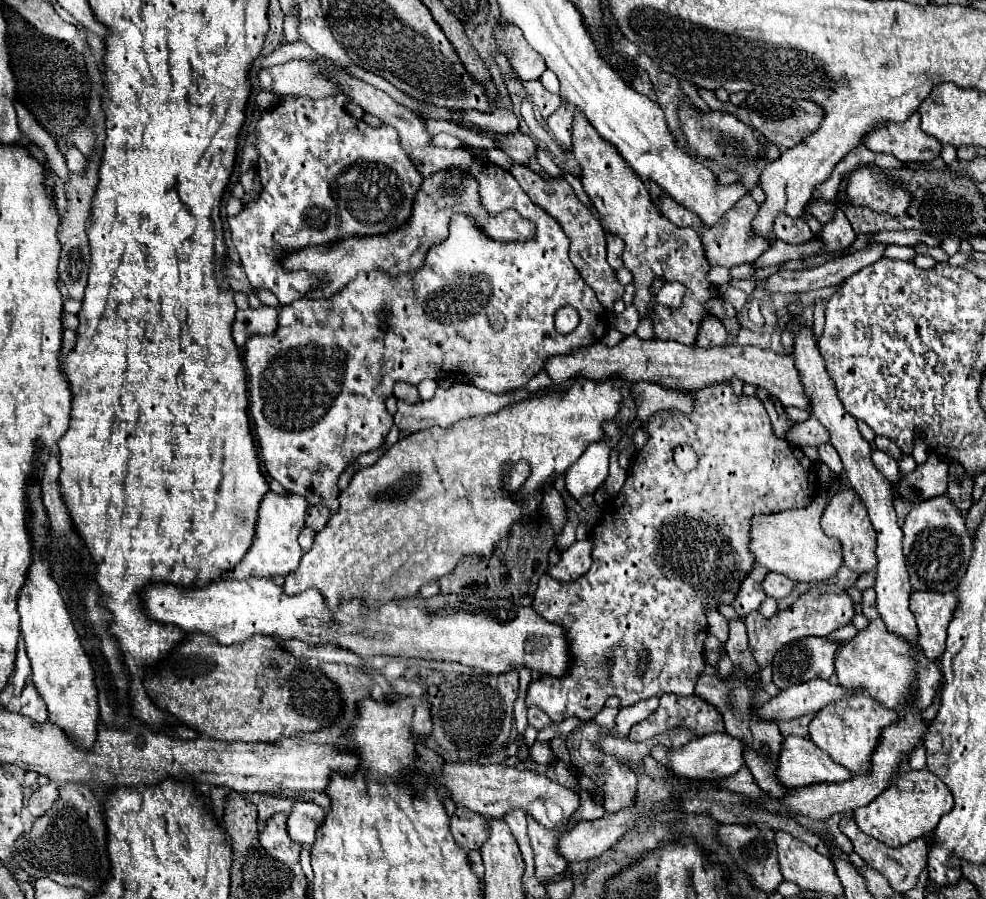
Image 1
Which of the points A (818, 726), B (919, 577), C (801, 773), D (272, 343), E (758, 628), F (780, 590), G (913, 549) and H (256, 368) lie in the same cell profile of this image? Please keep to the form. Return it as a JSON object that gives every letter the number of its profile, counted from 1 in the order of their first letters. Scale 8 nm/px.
{"A":1,"B":2,"C":3,"D":4,"E":5,"F":6,"G":2,"H":4}

